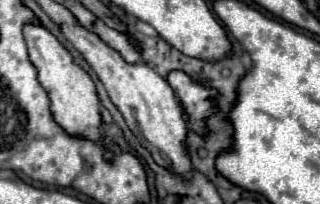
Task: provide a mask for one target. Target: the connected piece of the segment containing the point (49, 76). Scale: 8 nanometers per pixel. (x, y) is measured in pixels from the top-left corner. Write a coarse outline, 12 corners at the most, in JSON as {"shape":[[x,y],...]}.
{"shape":[[39,23],[29,59],[69,133],[103,143],[91,77]]}

